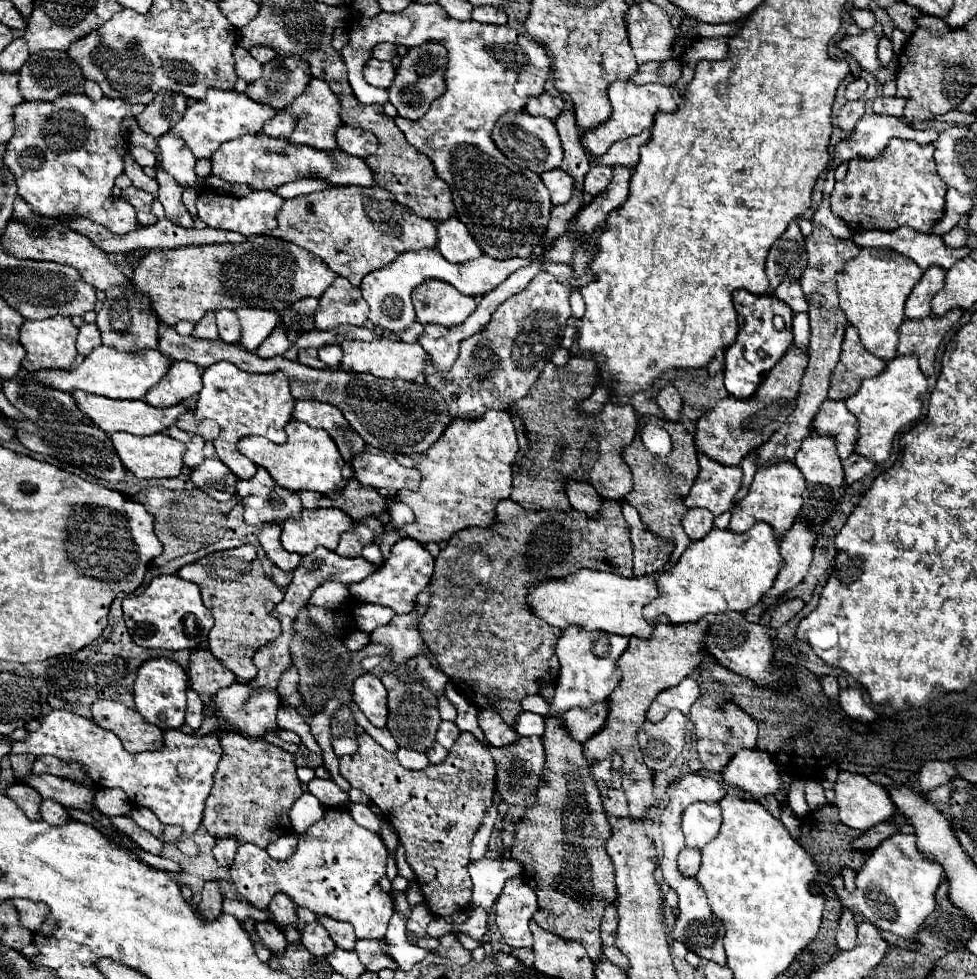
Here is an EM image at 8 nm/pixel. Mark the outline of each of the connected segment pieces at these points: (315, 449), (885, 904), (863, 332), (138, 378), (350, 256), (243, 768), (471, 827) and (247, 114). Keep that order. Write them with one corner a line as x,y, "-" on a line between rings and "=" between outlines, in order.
295,419
287,423
287,443
275,445
263,437
243,437
239,441
239,451
249,457
255,465
267,469
277,485
291,491
307,489
317,493
329,493
335,491
335,487
343,479
345,461
329,433
323,429
313,429
=
893,833
869,853
863,867
855,875
855,891
843,901
851,911
861,913
873,925
891,931
903,939
913,939
919,925
935,909
935,891
941,883
943,869
939,863
925,861
915,849
915,837
=
861,249
861,253
847,261
837,273
839,301
849,323
857,327
861,343
873,355
891,361
897,355
897,329
905,319
903,307
913,289
921,279
923,271
901,253
891,249
=
99,345
85,357
85,361
75,371
51,369
51,371
33,373
29,377
45,381
47,385
67,393
73,389
81,389
85,393
93,393
109,399
143,399
147,389
155,385
169,371
171,363
173,361
167,359
167,355
159,353
159,349
143,349
143,353
123,353
123,351
=
379,185
329,187
323,191
287,199
285,203
287,209
283,209
281,213
287,213
287,217
283,215
279,227
269,235
287,239
321,257
331,271
345,277
355,287
361,285
361,279
367,273
389,265
407,249
433,249
437,243
435,223
429,219
421,219
407,207
395,203
391,193
387,193
387,189
=
241,733
221,735
223,759
215,773
213,789
205,801
203,825
213,837
237,837
239,843
255,843
267,849
271,841
291,831
289,809
303,795
297,779
295,757
265,739
251,739
=
363,733
357,741
359,753
339,759
341,775
381,809
383,819
399,835
429,911
435,917
463,911
471,903
473,887
467,873
469,845
491,807
495,787
495,763
489,749
471,733
461,733
445,763
409,771
399,765
395,753
385,751
371,735
=
207,89
207,95
199,101
195,101
195,105
189,105
187,111
183,113
183,117
179,119
179,123
169,133
175,137
181,137
197,159
201,159
201,157
209,159
221,143
231,141
235,137
243,137
247,133
251,133
251,135
259,133
263,129
263,123
267,119
271,119
273,115
277,115
275,109
263,107
263,105
251,101
245,93

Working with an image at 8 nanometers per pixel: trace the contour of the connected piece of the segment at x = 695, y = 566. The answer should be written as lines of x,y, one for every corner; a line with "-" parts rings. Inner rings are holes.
755,523
745,533
715,529
691,543
691,549
679,557
675,569
665,569
657,577
659,597
643,609
645,621
655,623
665,615
671,625
697,623
709,613
747,611
757,605
763,595
773,587
775,577
783,565
779,555
779,541
775,541
773,529
765,523

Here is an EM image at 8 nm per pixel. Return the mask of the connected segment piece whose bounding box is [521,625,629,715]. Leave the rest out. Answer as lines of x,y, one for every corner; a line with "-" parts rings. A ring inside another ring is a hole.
575,625
567,627
555,647
555,653
559,657
559,679
553,703
547,705
540,694
535,694
525,697
521,707
524,711
533,711
537,715
551,715
551,713
565,713
573,707
589,709
591,705
605,701
611,695
611,691
619,685
621,673
617,667
617,657
623,655
627,645
629,639
621,635
587,633
585,629
579,629

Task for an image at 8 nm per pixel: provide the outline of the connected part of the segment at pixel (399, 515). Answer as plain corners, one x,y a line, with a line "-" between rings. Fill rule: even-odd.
387,499
387,503
389,503
389,517
391,517
391,521
395,523
395,525
401,525
401,523
411,523
413,521
413,511
407,507
407,505
399,505
399,503
395,503
393,499

